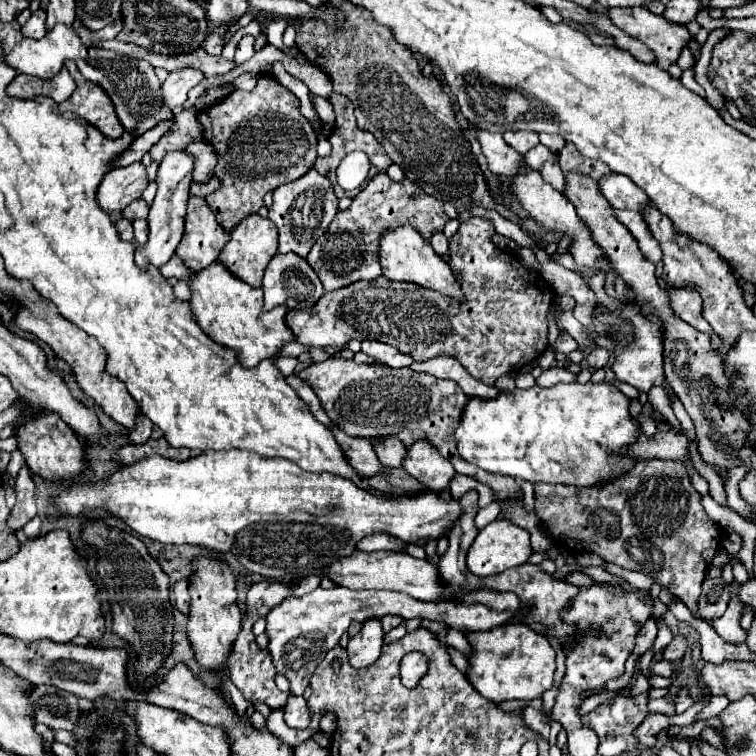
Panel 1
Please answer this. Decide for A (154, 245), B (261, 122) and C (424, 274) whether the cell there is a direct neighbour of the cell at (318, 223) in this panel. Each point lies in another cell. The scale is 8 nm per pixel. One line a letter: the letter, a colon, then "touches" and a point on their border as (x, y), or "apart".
A: apart
B: touches (293, 180)
C: apart

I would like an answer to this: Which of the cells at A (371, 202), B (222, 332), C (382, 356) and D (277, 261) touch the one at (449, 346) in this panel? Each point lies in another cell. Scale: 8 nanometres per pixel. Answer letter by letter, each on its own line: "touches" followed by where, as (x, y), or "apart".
A: touches (353, 282)
B: touches (287, 326)
C: touches (392, 346)
D: touches (309, 306)

